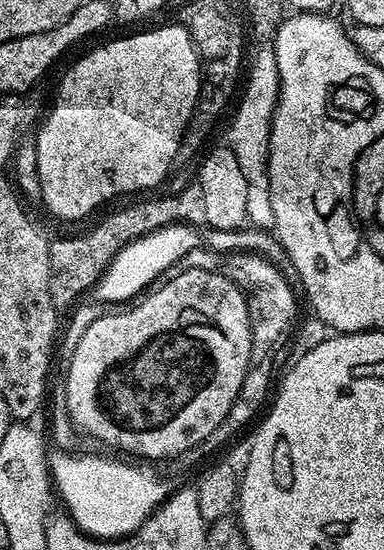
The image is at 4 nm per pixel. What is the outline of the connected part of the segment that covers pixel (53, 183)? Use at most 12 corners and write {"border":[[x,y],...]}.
{"border":[[186,26],[115,39],[33,139],[41,202],[83,219],[155,187],[199,99]]}

